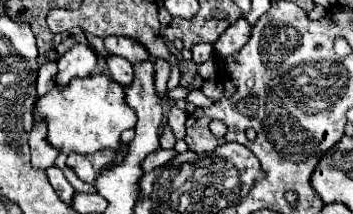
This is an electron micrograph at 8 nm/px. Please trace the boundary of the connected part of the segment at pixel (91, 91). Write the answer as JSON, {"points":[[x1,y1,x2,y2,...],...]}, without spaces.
{"points":[[91,74,87,78,73,78,69,82,69,86,63,90,53,88,47,96,37,100,35,120,41,120,41,118,45,118,49,122,49,126,47,126,49,142,63,154,69,154,69,152,93,154,97,150,119,150,121,148,121,132,135,128,135,122,137,122,137,114,125,102,123,88,105,74]]}

